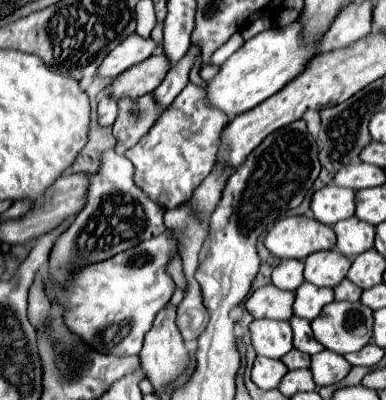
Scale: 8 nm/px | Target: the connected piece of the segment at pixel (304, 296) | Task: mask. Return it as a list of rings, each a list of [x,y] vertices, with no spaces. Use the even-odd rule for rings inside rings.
[[[304,282],[296,290],[294,316],[314,320],[320,314],[320,310],[330,302],[334,302],[334,290],[332,288],[320,288],[320,286],[314,286],[310,282]]]

